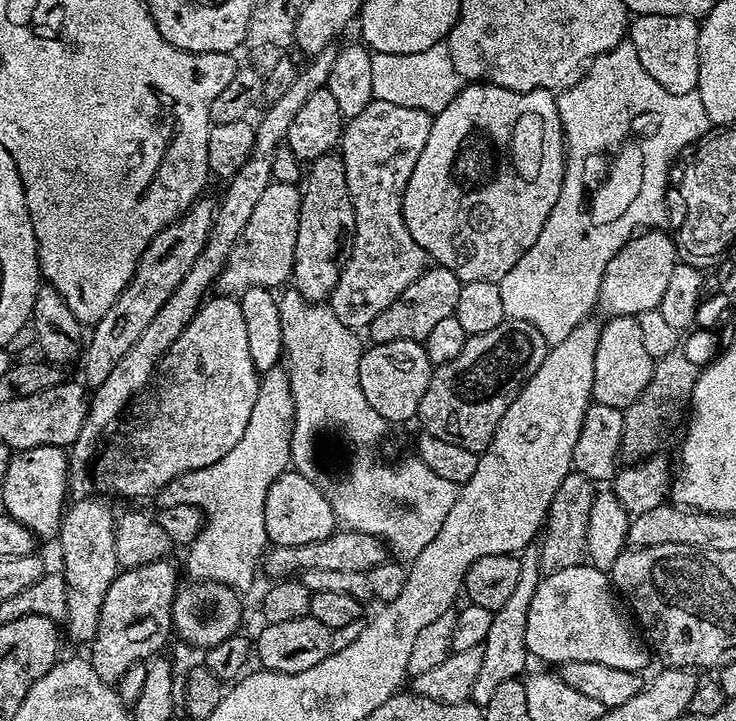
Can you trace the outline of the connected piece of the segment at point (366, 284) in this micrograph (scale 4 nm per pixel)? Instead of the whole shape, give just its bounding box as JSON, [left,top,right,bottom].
[330,98,433,330]

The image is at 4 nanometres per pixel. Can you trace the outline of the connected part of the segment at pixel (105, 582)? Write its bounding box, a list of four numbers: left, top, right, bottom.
[60,500,121,645]

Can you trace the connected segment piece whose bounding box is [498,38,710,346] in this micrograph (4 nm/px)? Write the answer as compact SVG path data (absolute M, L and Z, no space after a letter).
M627 38L621 40L614 50L610 50L592 61L576 83L563 89L556 96L556 105L560 123L564 125L564 143L566 145L562 190L558 194L558 202L554 202L554 210L550 210L550 218L546 218L546 226L542 226L542 234L538 234L534 246L530 246L530 250L526 250L526 254L522 254L522 258L518 258L518 262L510 270L510 274L506 274L498 282L502 290L502 310L505 317L510 320L530 322L530 326L534 326L534 330L538 330L538 334L542 334L542 338L550 346L558 342L566 342L566 338L570 338L570 330L574 330L581 322L593 315L592 308L594 312L600 298L602 278L606 274L606 266L610 262L610 258L614 258L614 254L618 254L618 250L622 250L622 246L626 246L626 242L637 235L641 226L663 225L660 223L664 220L664 195L668 192L668 171L672 168L672 159L683 148L691 149L697 142L705 139L710 132L710 121L706 114L706 106L702 106L702 98L695 91L686 94L670 94L666 90L662 90L662 86L658 86L658 82L654 82L654 78L650 78L650 74L646 74L642 62L638 62L638 50L634 50L631 40Z

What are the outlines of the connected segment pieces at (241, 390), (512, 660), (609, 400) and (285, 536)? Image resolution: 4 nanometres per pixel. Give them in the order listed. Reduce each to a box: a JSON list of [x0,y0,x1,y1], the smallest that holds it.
[[94,294,262,500],[470,546,542,705],[593,316,654,410],[266,470,338,546]]

